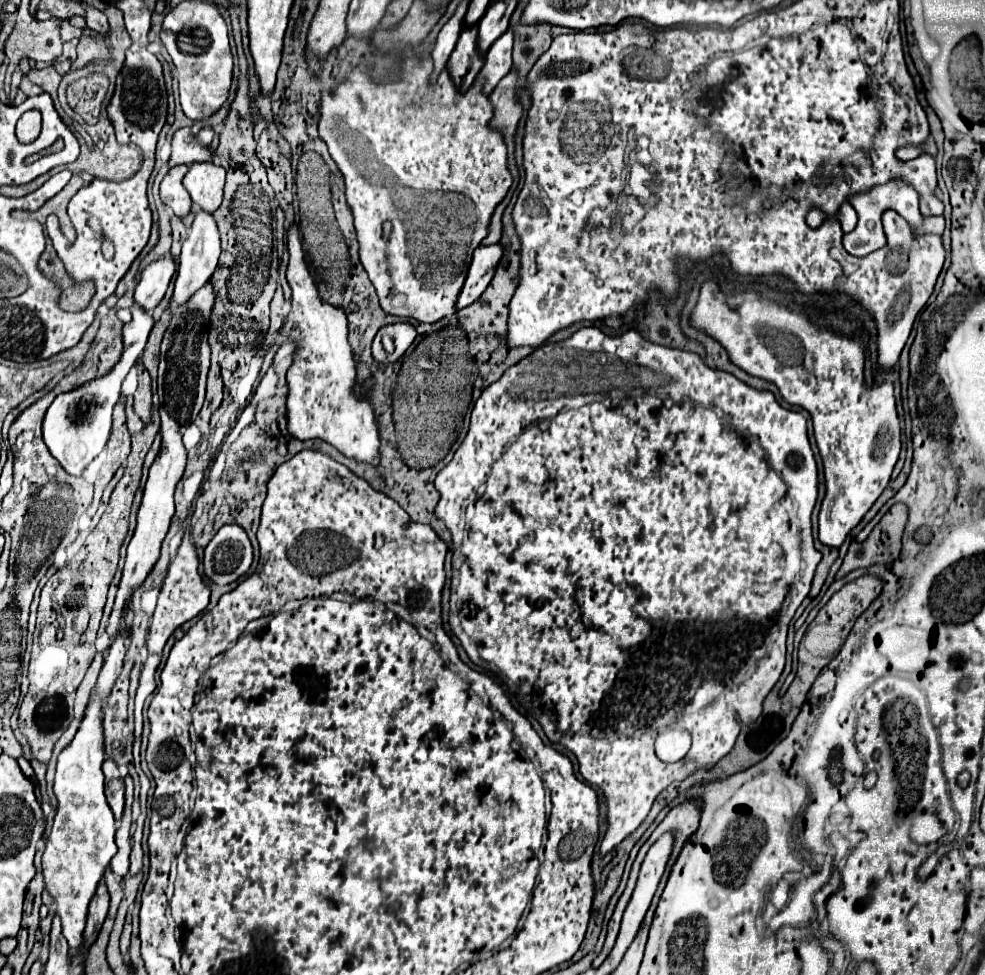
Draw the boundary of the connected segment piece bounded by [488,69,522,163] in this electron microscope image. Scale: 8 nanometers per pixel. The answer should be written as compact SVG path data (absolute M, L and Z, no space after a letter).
M512 69L498 85L496 89L490 93L490 103L492 103L492 119L490 119L490 127L496 129L502 137L504 137L504 143L508 147L508 163L514 163L514 157L512 157L512 137L514 137L514 131L516 131L516 125L522 117L522 107L516 103L514 99L514 91L520 89L518 81L516 81L516 71Z

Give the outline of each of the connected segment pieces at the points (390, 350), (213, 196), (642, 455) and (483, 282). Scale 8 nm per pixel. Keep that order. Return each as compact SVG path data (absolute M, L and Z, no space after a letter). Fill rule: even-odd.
M394 323L382 327L372 341L372 357L378 363L396 363L412 345L416 329L410 323Z
M210 161L192 163L184 177L184 187L188 189L196 207L200 207L206 213L214 213L222 203L224 177L224 167L218 167Z
M582 327L566 341L550 343L536 349L534 353L512 365L496 383L482 391L480 399L474 405L466 439L454 453L452 461L436 475L434 485L440 493L440 501L434 513L450 529L452 544L456 549L455 556L460 549L462 557L462 565L456 559L452 564L453 569L460 568L460 583L456 587L456 593L460 595L460 601L464 601L460 615L456 613L456 605L452 605L448 619L452 633L460 639L472 663L488 671L496 667L496 671L512 683L520 707L528 715L538 719L546 737L552 743L560 743L568 751L572 751L578 759L580 775L588 783L602 789L608 807L608 829L600 845L600 855L604 857L646 819L654 799L670 783L684 781L698 769L710 771L722 757L726 757L734 749L742 727L754 723L760 717L764 697L770 693L770 689L778 683L782 675L788 623L794 617L798 605L808 595L814 569L822 561L820 551L814 547L810 529L810 515L818 497L818 469L810 451L806 419L798 411L782 409L774 393L754 389L746 383L740 383L740 379L732 373L708 367L698 353L656 345L652 341L646 341L638 331L626 331L620 337L608 337L598 327ZM566 393L584 393L584 405L574 407L574 395ZM674 723L678 723L682 729L688 729L692 741L684 741L684 747L680 749L680 761L664 763L656 757L654 743L660 729L666 729Z
M488 245L488 247L476 249L468 275L466 275L466 281L464 281L464 287L454 305L456 311L472 305L486 291L486 287L490 285L490 281L494 277L500 257L502 257L502 245Z

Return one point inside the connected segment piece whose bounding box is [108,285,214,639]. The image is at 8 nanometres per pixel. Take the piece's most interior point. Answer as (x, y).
(184, 354)

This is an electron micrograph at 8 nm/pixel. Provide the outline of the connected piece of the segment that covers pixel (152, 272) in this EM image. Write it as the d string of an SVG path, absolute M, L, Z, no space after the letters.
M158 259L142 271L138 287L134 291L134 303L150 313L164 297L168 283L174 275L174 261L172 259Z

